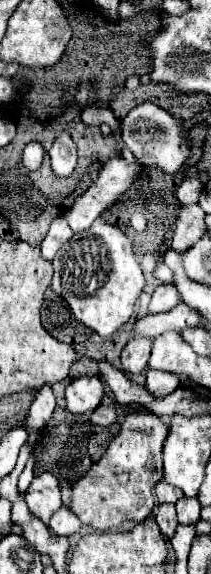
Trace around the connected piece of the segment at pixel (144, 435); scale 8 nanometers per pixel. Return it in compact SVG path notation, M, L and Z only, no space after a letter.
M128 410L120 434L110 442L104 456L72 486L68 508L98 532L106 532L128 520L142 522L156 506L152 490L162 480L162 446L168 430L168 424L158 416L144 410Z

